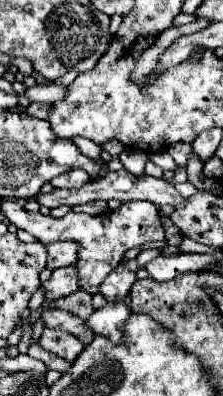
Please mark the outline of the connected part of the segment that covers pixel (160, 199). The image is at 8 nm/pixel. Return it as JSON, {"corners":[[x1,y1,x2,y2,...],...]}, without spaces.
{"corners":[[125,168,117,170,117,172,107,172,105,176,101,178,95,178,95,180,89,180,83,188,79,190,53,190,49,194,41,194,35,196,35,200,41,204,41,206,47,206,47,208,57,208,61,204,67,204,67,206,75,206,75,204,85,204,85,202,93,202,93,200,111,200,111,198,117,198,121,202,131,202,131,200,149,200,153,202,155,206,163,208,163,206,179,206,183,202,187,202,187,198,183,198,175,186,167,180,157,180,153,176,143,176,143,178,135,178,133,174,129,174]]}

